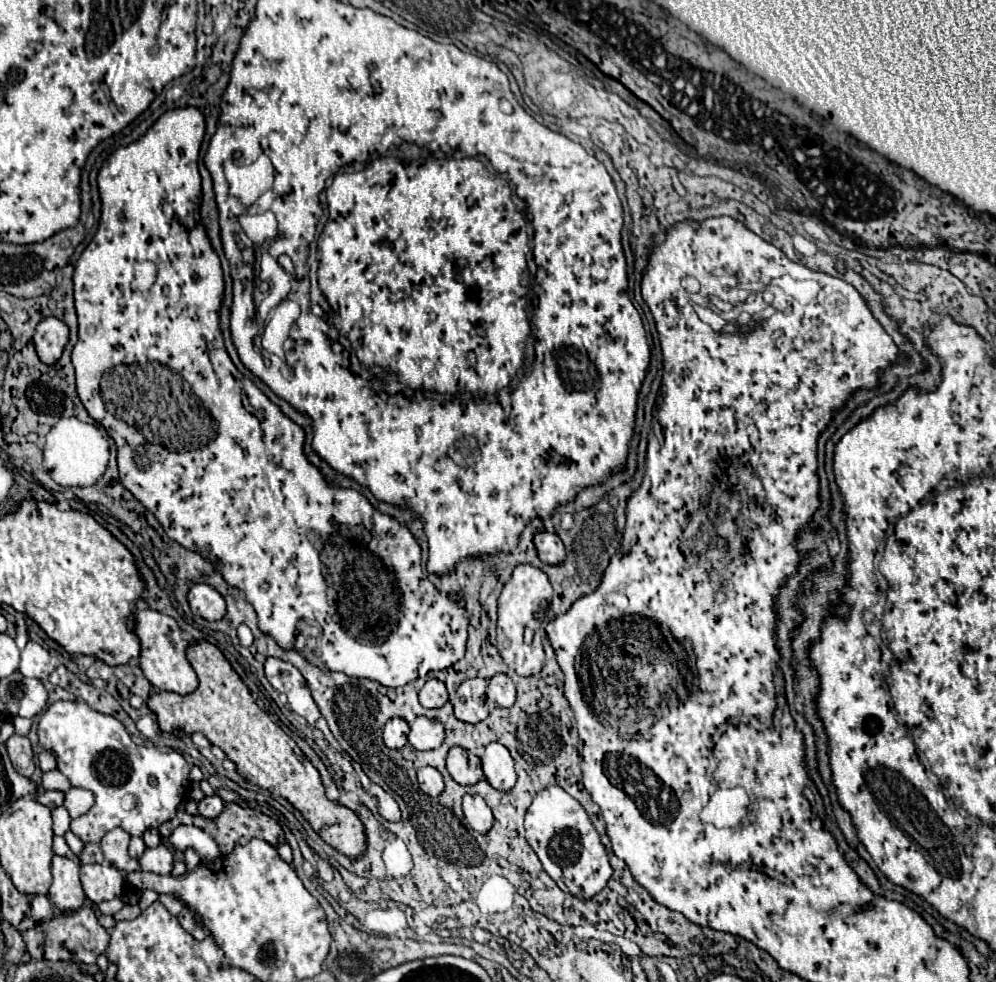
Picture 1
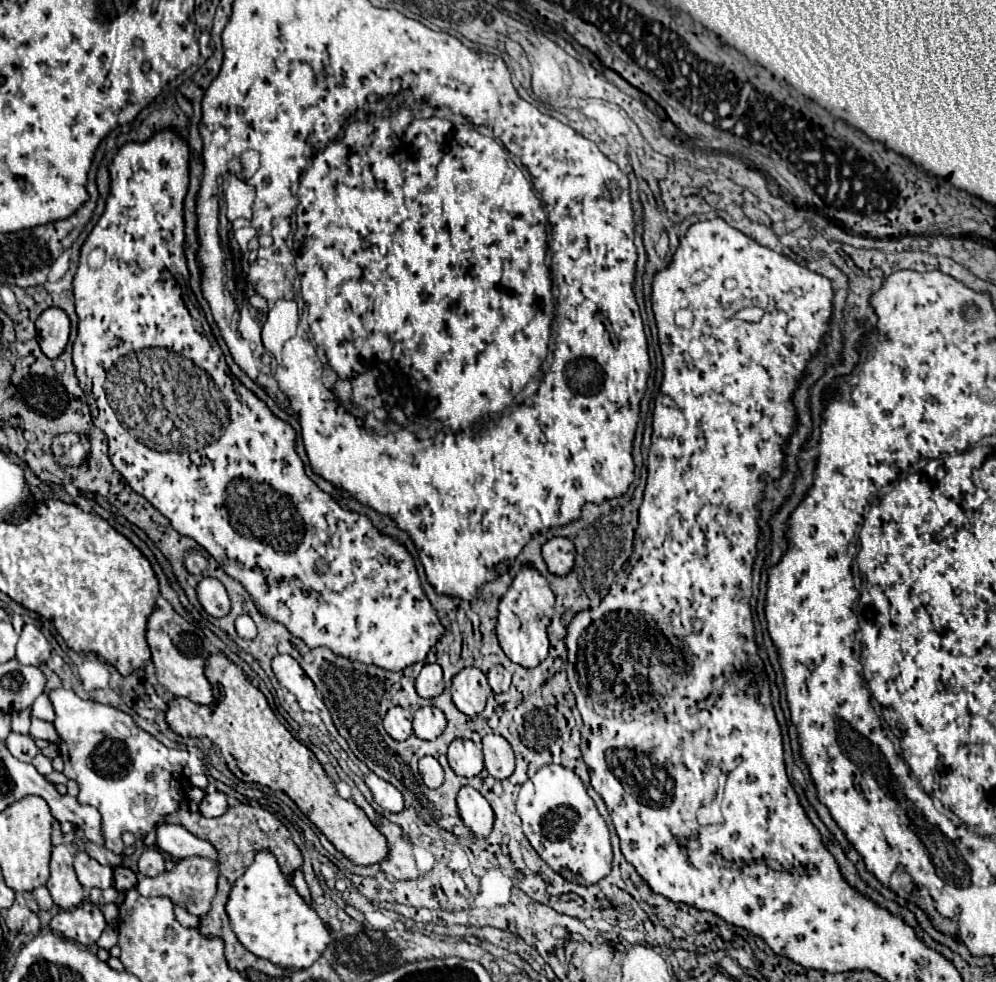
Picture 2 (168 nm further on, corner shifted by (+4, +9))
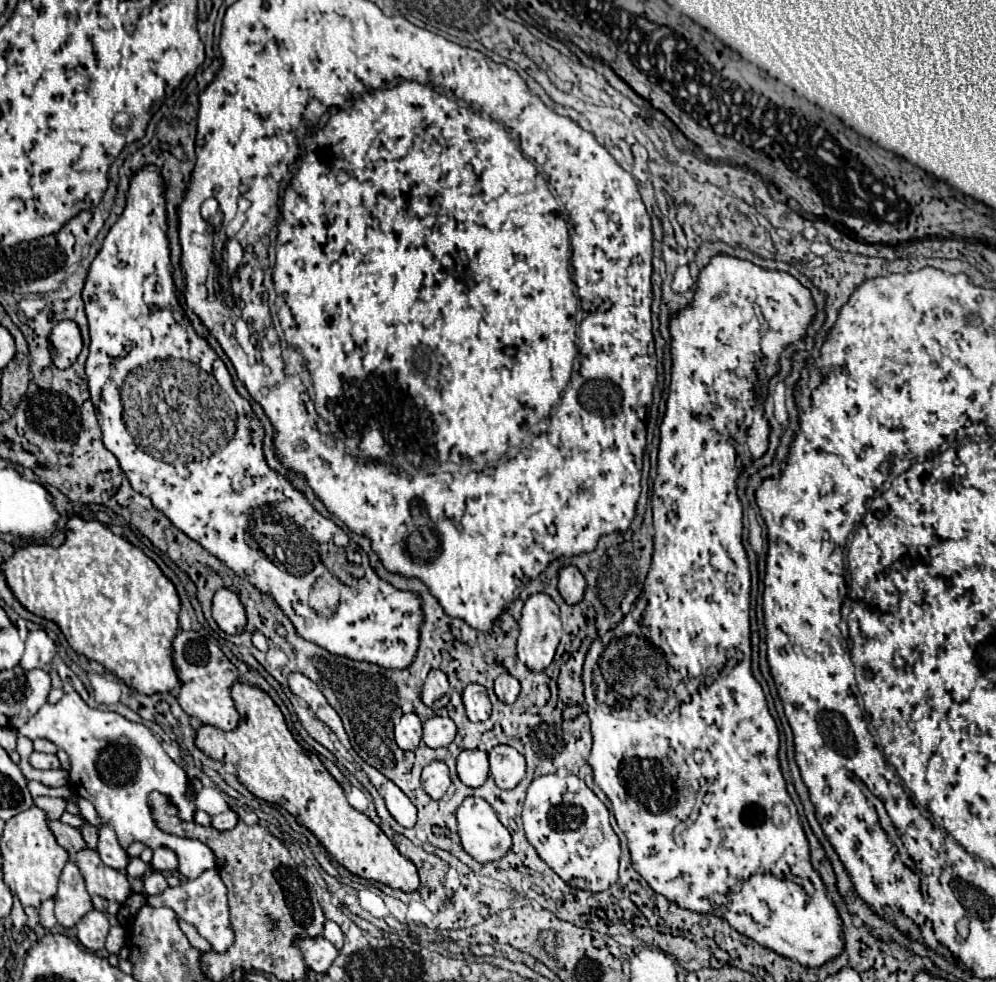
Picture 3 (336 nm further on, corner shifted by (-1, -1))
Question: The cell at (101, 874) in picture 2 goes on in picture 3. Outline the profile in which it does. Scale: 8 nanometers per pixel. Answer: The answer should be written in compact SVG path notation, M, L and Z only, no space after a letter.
M83 848L75 854L75 864L79 866L85 882L87 882L87 892L91 896L103 896L105 900L115 900L123 904L131 894L131 884L127 876L119 870L113 870L105 866L99 858L97 850Z

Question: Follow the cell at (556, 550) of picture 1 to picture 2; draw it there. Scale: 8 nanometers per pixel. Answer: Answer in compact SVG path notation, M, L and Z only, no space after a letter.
M554 536L542 546L544 562L552 574L566 574L574 566L574 544L568 538Z

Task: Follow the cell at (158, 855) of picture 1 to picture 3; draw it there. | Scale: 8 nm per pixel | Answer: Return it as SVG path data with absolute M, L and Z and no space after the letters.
M157 870L149 872L149 874L143 878L143 882L145 882L145 892L147 892L147 896L161 894L161 892L165 892L165 888L169 888L165 876L163 876L161 872L157 872Z

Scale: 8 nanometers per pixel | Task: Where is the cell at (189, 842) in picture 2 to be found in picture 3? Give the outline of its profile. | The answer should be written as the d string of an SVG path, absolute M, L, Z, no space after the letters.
M69 692L57 704L47 702L35 716L31 716L31 720L19 730L19 734L27 736L29 740L49 740L59 750L65 750L69 754L69 786L73 786L77 796L87 798L95 806L103 822L117 832L123 848L127 848L135 840L153 850L159 846L167 846L175 850L179 858L179 872L187 880L195 880L197 876L201 876L201 872L215 868L215 854L209 846L199 840L165 834L155 826L151 818L147 796L153 790L169 796L171 802L179 808L179 818L185 822L193 822L197 806L185 796L189 780L185 770L167 756L161 742L145 724L135 724L117 712L89 708L77 692Z

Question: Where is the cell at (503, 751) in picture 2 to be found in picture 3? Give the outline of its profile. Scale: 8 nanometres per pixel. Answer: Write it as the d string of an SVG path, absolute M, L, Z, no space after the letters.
M495 746L489 752L491 774L501 790L515 788L525 778L525 758L511 746Z

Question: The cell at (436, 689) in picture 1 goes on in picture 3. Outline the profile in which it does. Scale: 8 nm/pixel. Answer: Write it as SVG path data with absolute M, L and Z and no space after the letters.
M431 670L425 684L423 684L423 704L433 708L433 710L439 710L443 706L449 704L449 698L451 698L451 686L447 682L447 676L445 672L441 670Z

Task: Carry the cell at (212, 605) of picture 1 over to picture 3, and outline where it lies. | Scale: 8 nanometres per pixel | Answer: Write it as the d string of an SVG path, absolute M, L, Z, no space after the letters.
M219 588L213 598L213 618L219 628L227 634L239 634L247 626L247 618L243 614L243 604L235 592L229 588Z

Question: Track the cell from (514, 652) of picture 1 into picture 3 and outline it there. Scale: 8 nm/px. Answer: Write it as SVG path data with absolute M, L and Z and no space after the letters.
M533 594L527 598L525 606L523 606L523 614L519 620L519 640L517 640L517 654L519 660L529 666L535 672L545 670L557 650L559 638L563 636L563 626L559 620L559 606L551 600L549 594Z

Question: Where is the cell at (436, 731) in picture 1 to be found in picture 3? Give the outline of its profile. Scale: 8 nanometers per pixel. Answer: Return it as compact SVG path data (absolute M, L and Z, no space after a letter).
M435 716L423 724L423 742L429 748L449 746L453 742L455 734L457 734L457 728L455 728L455 722L451 718Z

